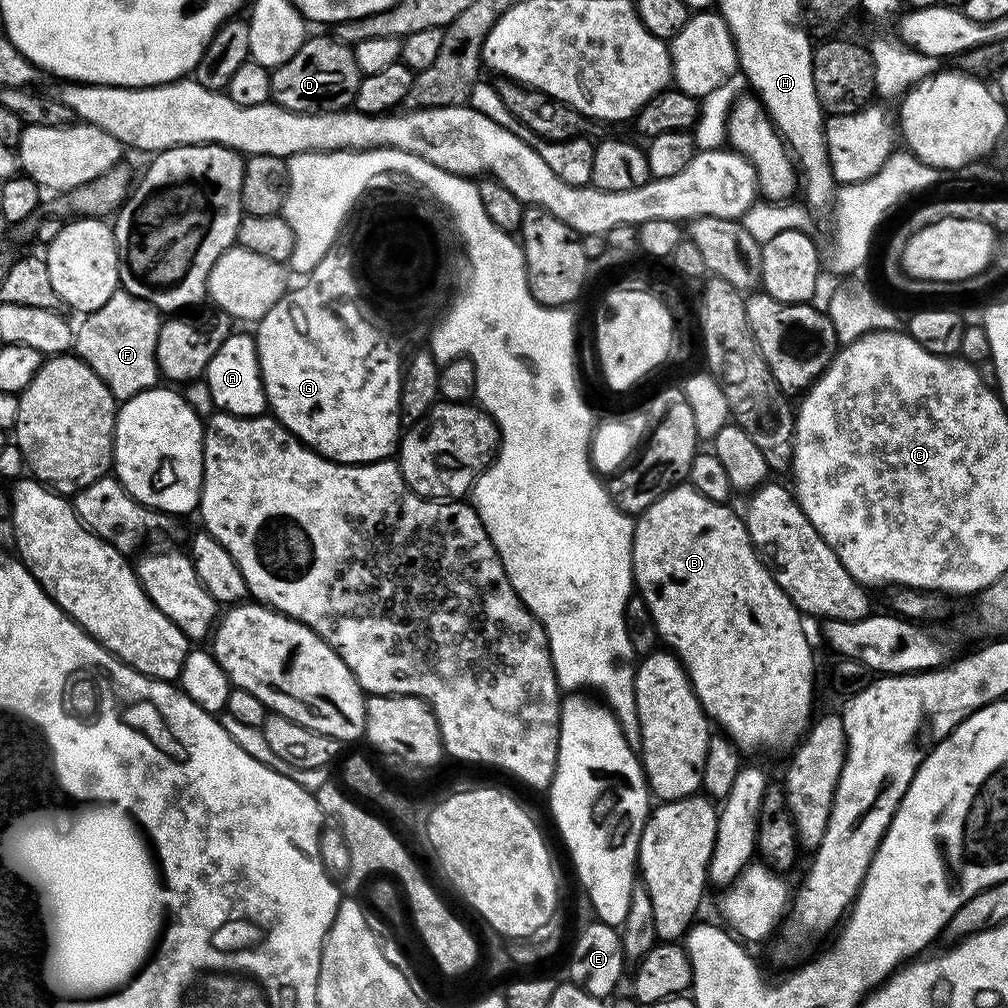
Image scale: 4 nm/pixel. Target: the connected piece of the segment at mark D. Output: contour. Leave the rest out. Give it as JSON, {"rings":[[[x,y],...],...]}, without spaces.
{"rings":[[[309,35],[294,58],[271,69],[271,103],[291,112],[334,112],[347,109],[355,101],[362,79],[355,51],[328,36]]]}

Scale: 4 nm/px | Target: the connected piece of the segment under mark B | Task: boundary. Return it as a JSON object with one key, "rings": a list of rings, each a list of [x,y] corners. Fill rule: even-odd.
{"rings":[[[674,486],[663,492],[644,512],[639,513],[632,534],[632,575],[638,596],[644,599],[648,612],[652,615],[652,624],[656,632],[665,640],[677,660],[684,666],[692,689],[696,692],[704,715],[713,725],[720,724],[719,731],[732,742],[741,753],[745,752],[780,752],[783,748],[791,749],[807,733],[812,716],[812,683],[816,672],[812,669],[812,648],[808,645],[808,636],[804,633],[802,613],[795,608],[792,600],[778,586],[771,571],[762,559],[752,539],[748,536],[748,525],[731,512],[728,504],[719,504],[694,490],[690,486]]]}

